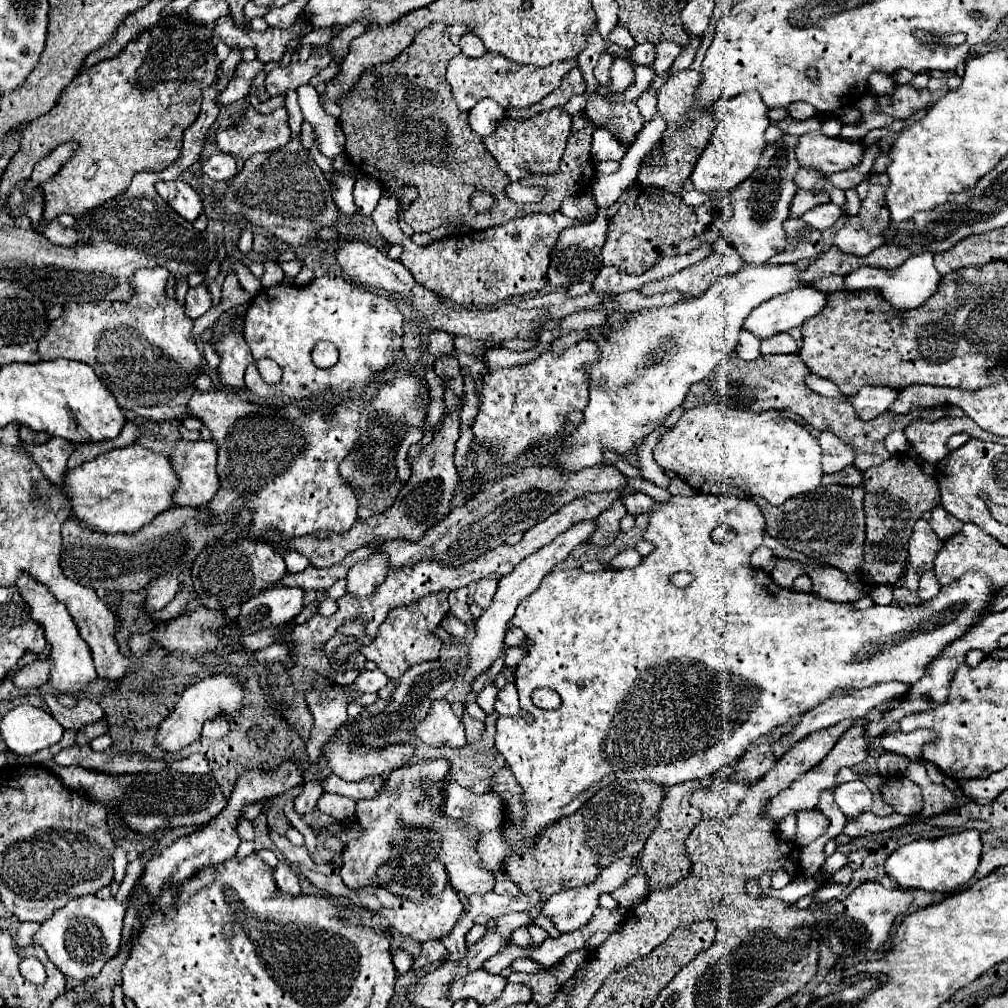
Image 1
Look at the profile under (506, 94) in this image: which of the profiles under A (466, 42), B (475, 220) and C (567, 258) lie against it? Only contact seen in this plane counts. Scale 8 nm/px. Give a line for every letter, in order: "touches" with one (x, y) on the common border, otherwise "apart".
A: touches (473, 57)
B: touches (450, 86)
C: apart

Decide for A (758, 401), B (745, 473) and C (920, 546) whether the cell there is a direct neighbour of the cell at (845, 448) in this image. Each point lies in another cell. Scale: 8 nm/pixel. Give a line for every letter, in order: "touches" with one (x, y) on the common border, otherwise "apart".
A: touches (845, 442)
B: touches (821, 455)
C: apart

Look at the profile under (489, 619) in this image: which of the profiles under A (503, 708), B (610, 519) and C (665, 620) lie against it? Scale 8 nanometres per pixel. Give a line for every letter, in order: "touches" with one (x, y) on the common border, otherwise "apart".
A: apart
B: touches (595, 529)
C: touches (531, 593)

